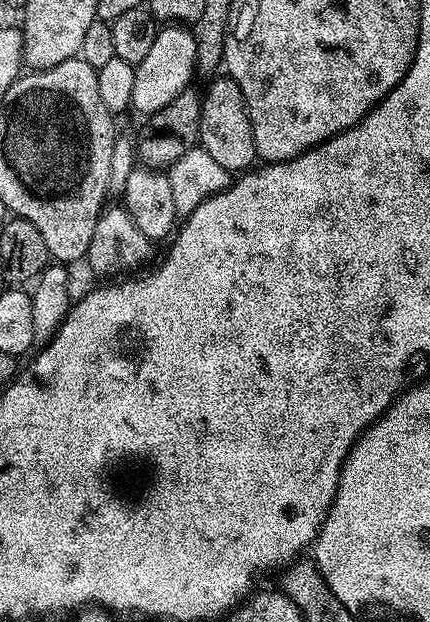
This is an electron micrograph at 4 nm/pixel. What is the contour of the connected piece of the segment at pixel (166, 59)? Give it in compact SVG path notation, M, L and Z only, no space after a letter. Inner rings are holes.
M168 23L165 27L157 28L154 44L151 45L146 59L136 65L134 75L134 99L132 109L135 112L151 115L162 111L166 103L173 102L177 95L182 95L182 91L188 85L193 84L197 76L196 67L196 35L191 28L180 23Z

